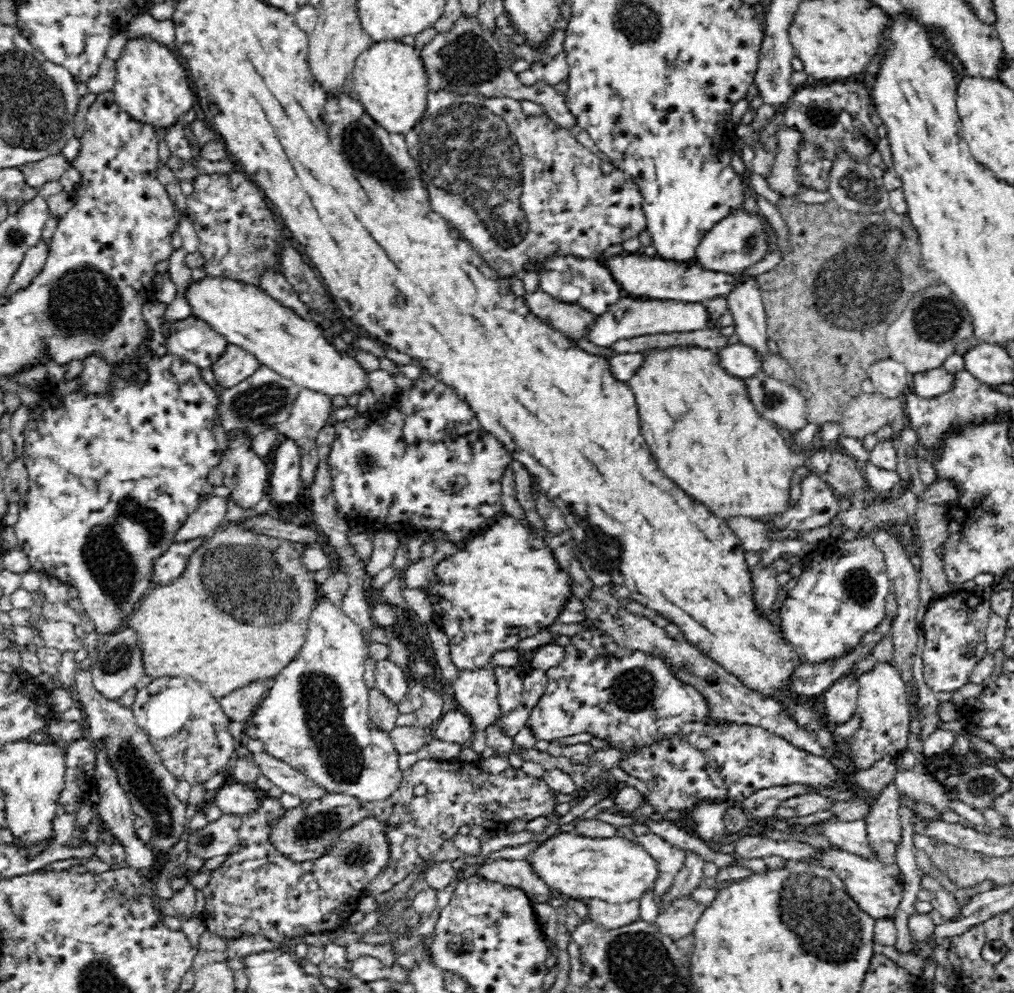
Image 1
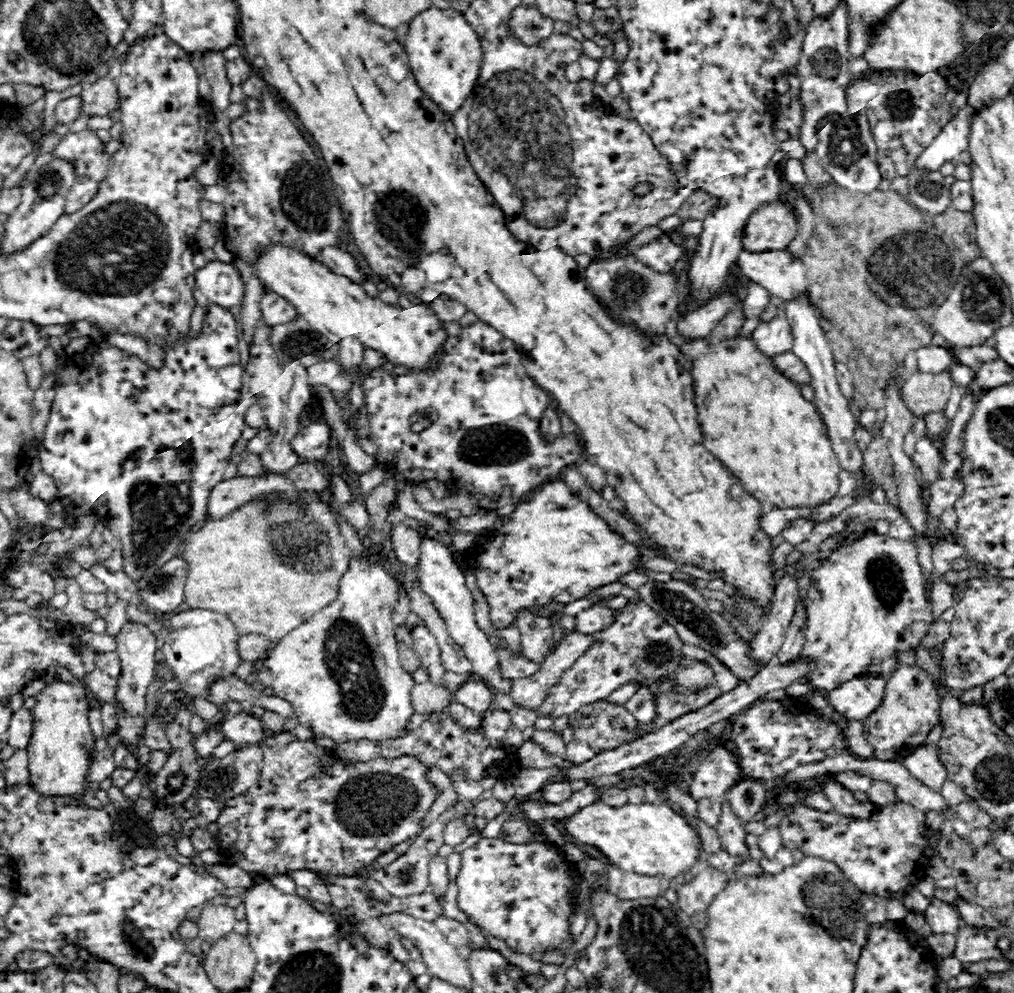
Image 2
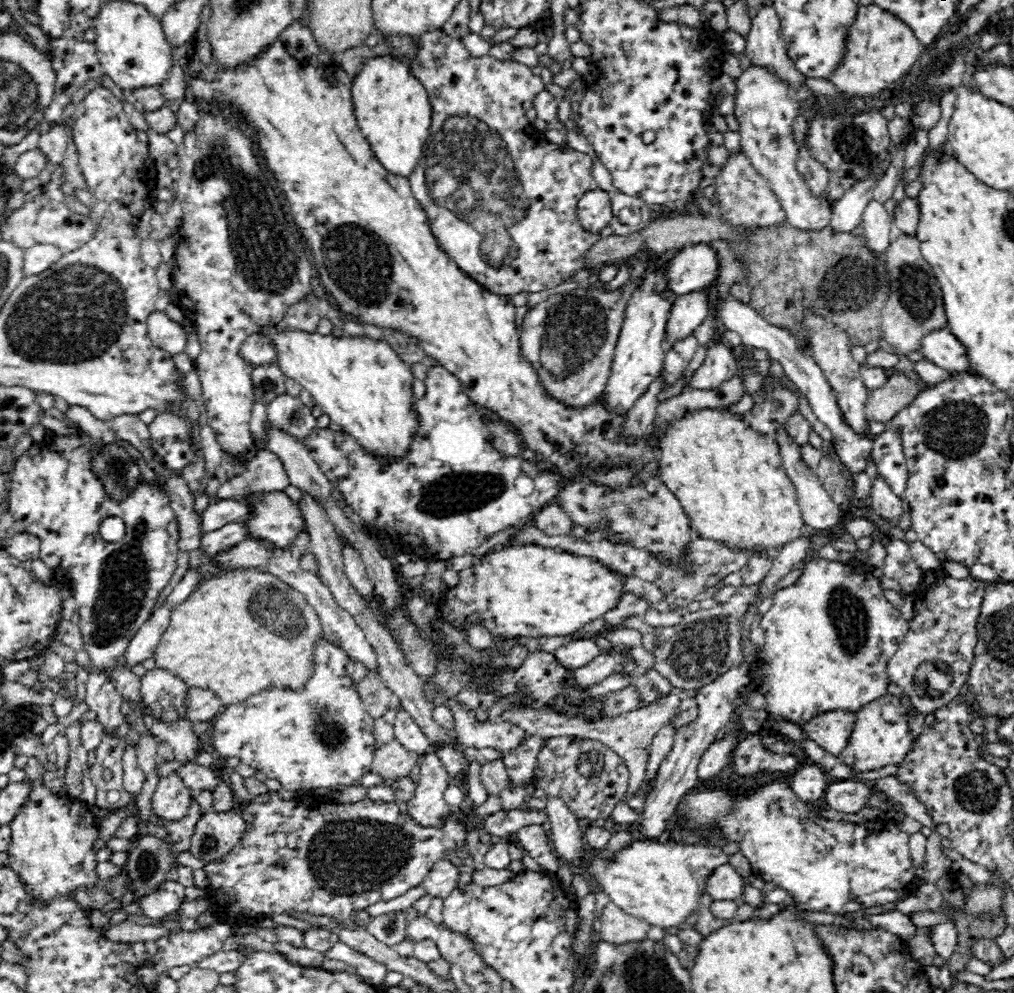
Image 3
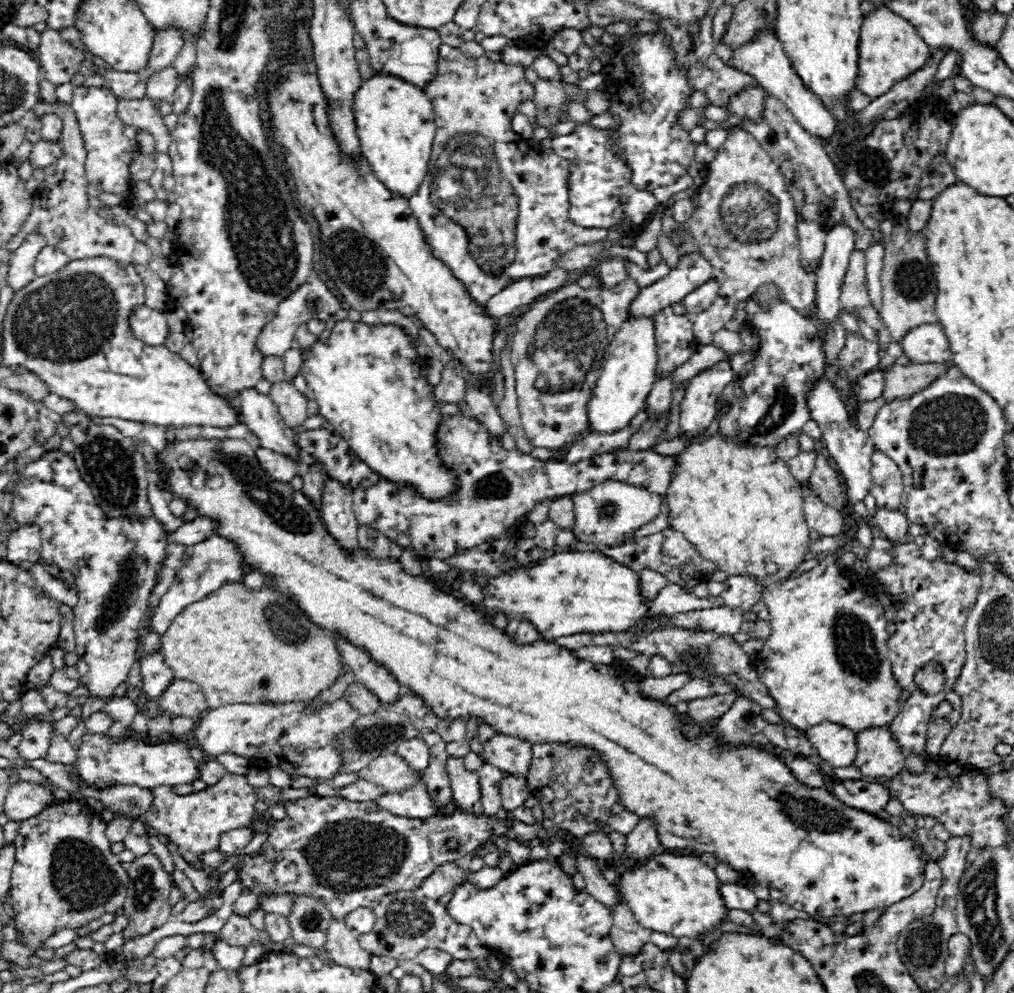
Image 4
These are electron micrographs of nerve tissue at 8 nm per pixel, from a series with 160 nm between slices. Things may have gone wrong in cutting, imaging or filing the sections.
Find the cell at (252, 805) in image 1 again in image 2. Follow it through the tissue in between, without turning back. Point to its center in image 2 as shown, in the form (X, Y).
(243, 729)

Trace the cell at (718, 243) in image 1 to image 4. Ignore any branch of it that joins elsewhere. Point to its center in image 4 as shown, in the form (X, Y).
(692, 271)

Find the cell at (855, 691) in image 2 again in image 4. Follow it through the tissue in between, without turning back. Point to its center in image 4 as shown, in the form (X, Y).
(836, 745)

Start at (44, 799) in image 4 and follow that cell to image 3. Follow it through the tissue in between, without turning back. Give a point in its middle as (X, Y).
(6, 805)

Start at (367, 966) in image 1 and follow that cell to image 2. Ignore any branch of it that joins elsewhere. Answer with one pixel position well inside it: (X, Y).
(443, 962)

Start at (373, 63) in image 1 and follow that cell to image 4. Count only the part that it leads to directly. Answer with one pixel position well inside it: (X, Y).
(394, 120)

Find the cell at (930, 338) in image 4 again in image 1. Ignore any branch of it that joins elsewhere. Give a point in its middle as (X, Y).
(994, 366)

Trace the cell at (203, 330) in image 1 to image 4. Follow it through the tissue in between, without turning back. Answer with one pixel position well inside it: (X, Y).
(150, 326)

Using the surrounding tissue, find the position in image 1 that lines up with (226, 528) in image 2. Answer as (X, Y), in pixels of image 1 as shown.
(189, 590)

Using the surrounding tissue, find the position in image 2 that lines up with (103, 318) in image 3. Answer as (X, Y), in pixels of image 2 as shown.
(142, 259)

